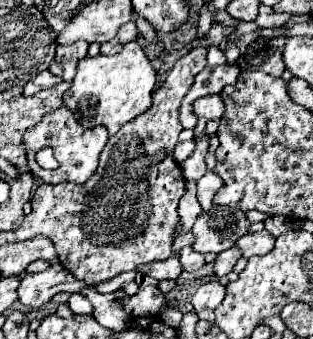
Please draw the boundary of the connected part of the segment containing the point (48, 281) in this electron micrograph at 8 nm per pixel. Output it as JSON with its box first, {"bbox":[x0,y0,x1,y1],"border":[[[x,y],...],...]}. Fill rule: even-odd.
{"bbox":[18,263,94,309],"border":[[[52,263],[42,273],[26,273],[18,287],[18,299],[22,305],[38,309],[46,305],[56,293],[82,293],[84,287],[94,287],[94,283],[78,281],[72,273],[66,273],[60,263]]]}

